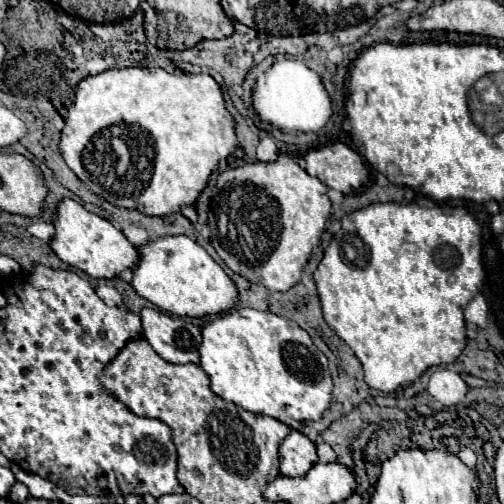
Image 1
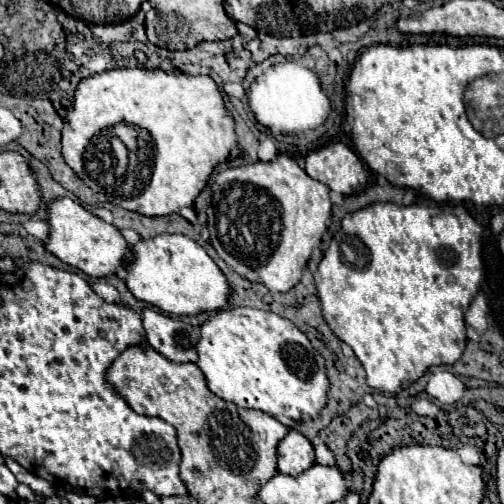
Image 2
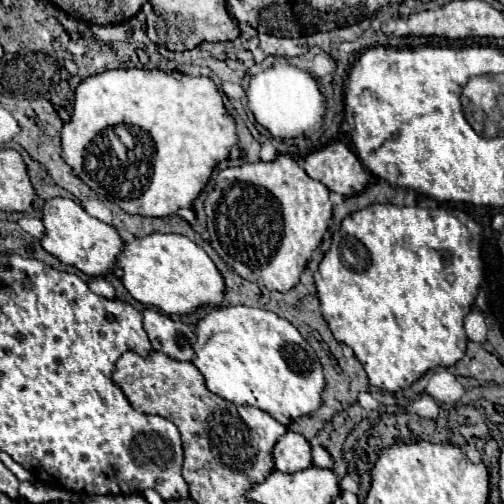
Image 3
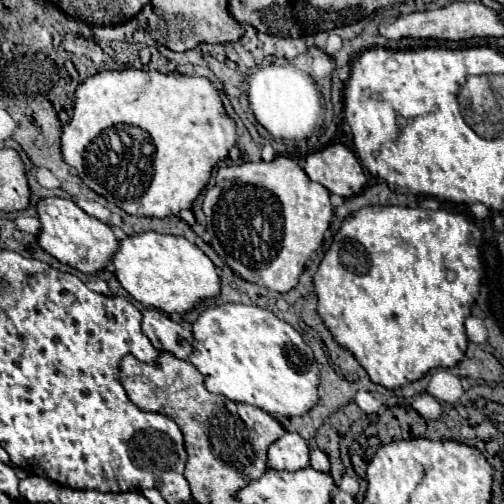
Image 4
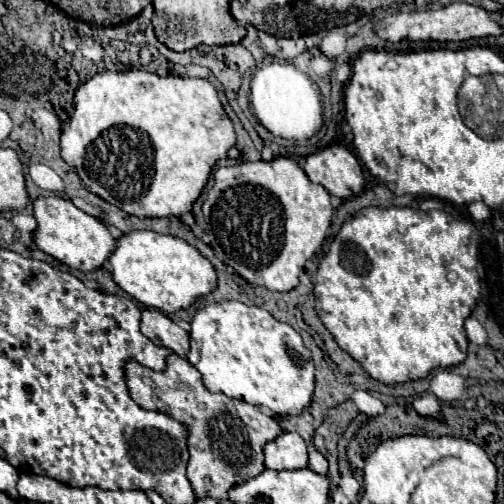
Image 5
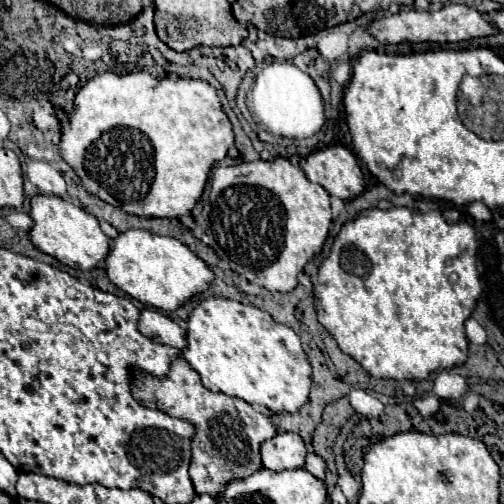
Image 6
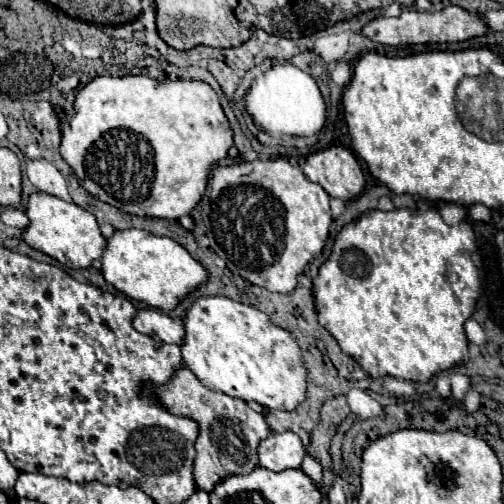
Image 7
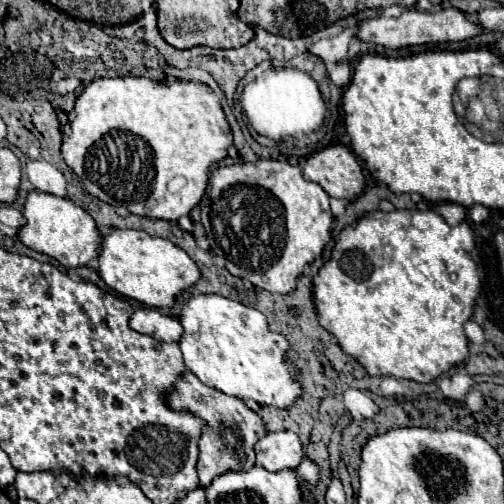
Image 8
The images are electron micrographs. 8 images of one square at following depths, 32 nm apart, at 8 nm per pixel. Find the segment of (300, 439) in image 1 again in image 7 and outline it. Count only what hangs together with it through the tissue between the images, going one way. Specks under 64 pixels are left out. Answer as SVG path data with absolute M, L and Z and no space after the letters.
M276 432L260 442L258 456L262 468L282 472L286 468L300 468L306 450L302 440L294 432L282 432L282 434Z

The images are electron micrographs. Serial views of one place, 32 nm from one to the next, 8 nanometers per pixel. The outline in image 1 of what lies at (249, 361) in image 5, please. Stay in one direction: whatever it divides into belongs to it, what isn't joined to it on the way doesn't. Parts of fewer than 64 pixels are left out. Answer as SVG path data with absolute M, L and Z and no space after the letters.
M234 308L232 312L218 314L210 324L202 330L202 346L200 346L200 366L212 380L212 392L220 398L234 402L236 406L276 418L280 422L296 420L320 420L332 402L332 376L328 370L328 358L320 352L310 334L300 328L296 322L288 318L280 318L272 312L260 312L252 308Z

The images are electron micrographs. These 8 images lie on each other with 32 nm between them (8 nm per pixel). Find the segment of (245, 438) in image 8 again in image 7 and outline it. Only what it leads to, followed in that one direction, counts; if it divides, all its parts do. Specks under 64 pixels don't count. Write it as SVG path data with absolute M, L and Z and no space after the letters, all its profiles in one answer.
M178 366L166 384L154 384L144 382L142 390L156 398L158 406L168 410L174 416L186 416L194 422L198 422L200 432L194 442L196 458L192 466L194 482L198 490L212 492L216 484L228 476L234 474L248 474L258 466L258 444L260 440L268 438L272 434L270 424L260 412L254 412L244 400L232 398L222 392L214 392L206 388L198 376L188 366Z

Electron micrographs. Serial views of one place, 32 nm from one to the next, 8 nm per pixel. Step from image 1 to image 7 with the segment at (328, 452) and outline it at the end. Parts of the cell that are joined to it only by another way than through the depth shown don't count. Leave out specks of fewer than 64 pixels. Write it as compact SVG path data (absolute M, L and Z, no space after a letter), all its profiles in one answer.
M306 456L304 458L304 464L302 464L302 470L304 472L308 472L308 476L312 476L312 480L316 480L316 482L320 482L322 480L322 464L320 464L320 460L318 458L314 458L314 456Z

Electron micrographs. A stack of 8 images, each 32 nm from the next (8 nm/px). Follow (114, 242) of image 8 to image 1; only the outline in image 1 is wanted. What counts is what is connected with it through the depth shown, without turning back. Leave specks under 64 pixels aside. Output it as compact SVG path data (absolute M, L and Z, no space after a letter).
M164 236L140 250L140 262L134 268L132 286L154 306L176 316L212 316L232 310L238 300L238 288L220 264L188 236Z

